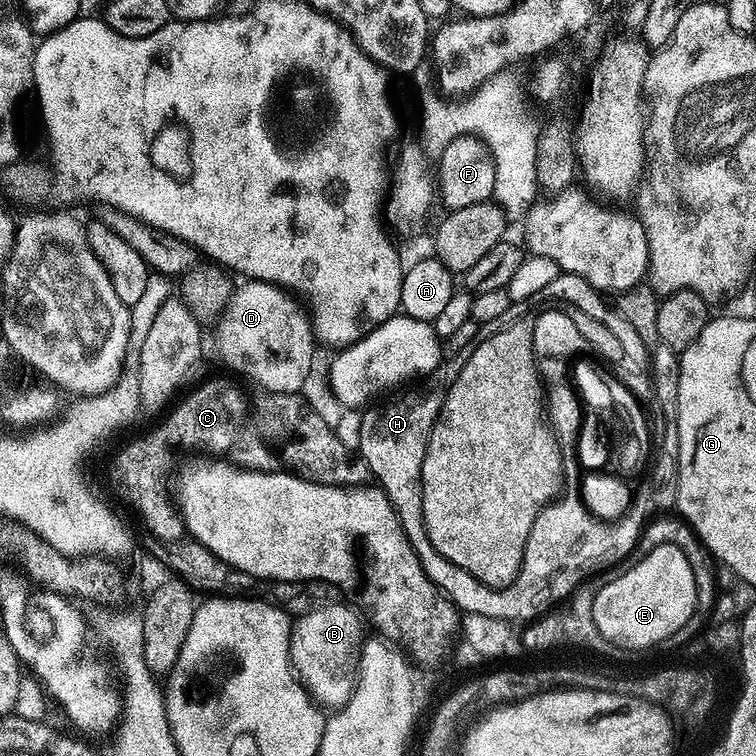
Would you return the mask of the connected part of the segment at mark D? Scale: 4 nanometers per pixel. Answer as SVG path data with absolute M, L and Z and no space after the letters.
M248 280L233 291L223 310L223 320L224 345L220 356L226 367L241 372L264 392L301 391L312 372L314 333L305 309L285 289L261 280Z

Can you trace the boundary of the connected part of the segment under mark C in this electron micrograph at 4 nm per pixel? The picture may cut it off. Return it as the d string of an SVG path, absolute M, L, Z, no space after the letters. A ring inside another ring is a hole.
M208 378L197 383L185 400L177 399L163 417L165 420L157 428L150 429L145 436L130 441L112 464L112 480L116 483L117 490L136 507L145 526L158 539L164 540L160 542L180 542L186 536L184 517L174 503L173 493L172 496L168 493L168 475L172 472L168 464L176 460L172 452L226 454L240 415L248 414L250 410L249 401L248 404L244 401L244 392L238 385L231 384L228 380L214 379Z

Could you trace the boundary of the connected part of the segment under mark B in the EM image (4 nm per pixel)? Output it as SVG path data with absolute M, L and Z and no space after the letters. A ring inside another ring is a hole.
M327 604L315 607L318 609L295 621L289 659L297 679L313 701L319 707L338 710L347 704L355 688L366 633L361 617L353 607Z

